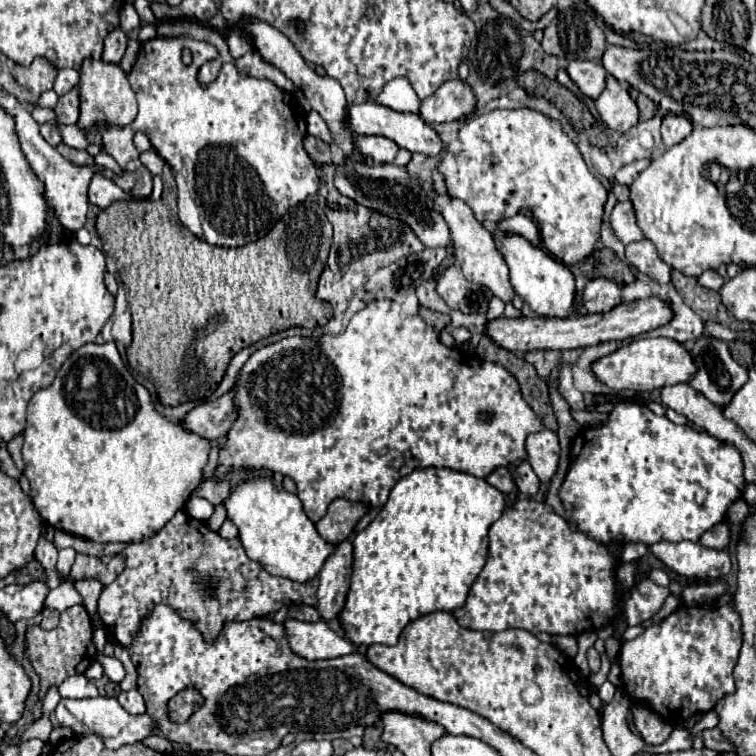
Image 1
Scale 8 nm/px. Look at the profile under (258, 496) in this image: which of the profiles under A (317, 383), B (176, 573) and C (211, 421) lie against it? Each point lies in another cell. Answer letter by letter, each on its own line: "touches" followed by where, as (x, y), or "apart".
A: touches (304, 508)
B: touches (266, 569)
C: apart

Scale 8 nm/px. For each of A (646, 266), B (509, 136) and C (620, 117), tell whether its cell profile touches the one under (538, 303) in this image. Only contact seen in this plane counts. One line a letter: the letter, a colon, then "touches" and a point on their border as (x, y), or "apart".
A: apart
B: touches (555, 257)
C: apart

